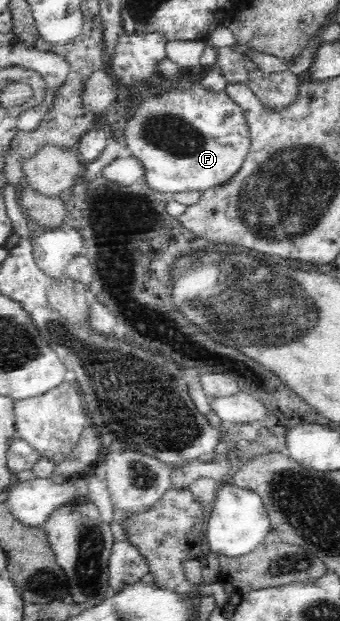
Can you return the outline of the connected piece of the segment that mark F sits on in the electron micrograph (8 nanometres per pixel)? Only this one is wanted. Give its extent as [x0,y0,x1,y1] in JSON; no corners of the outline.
[126,84,251,193]

